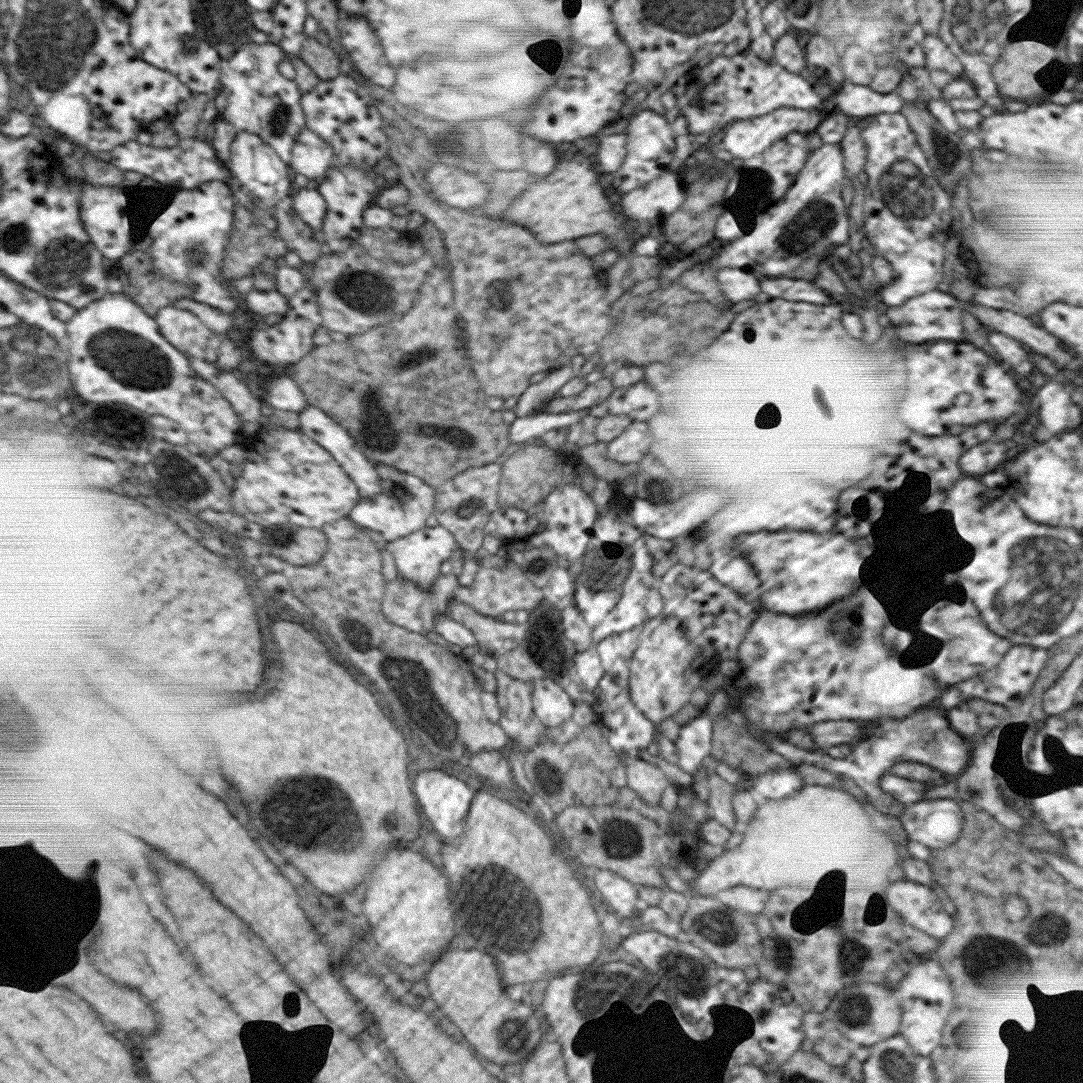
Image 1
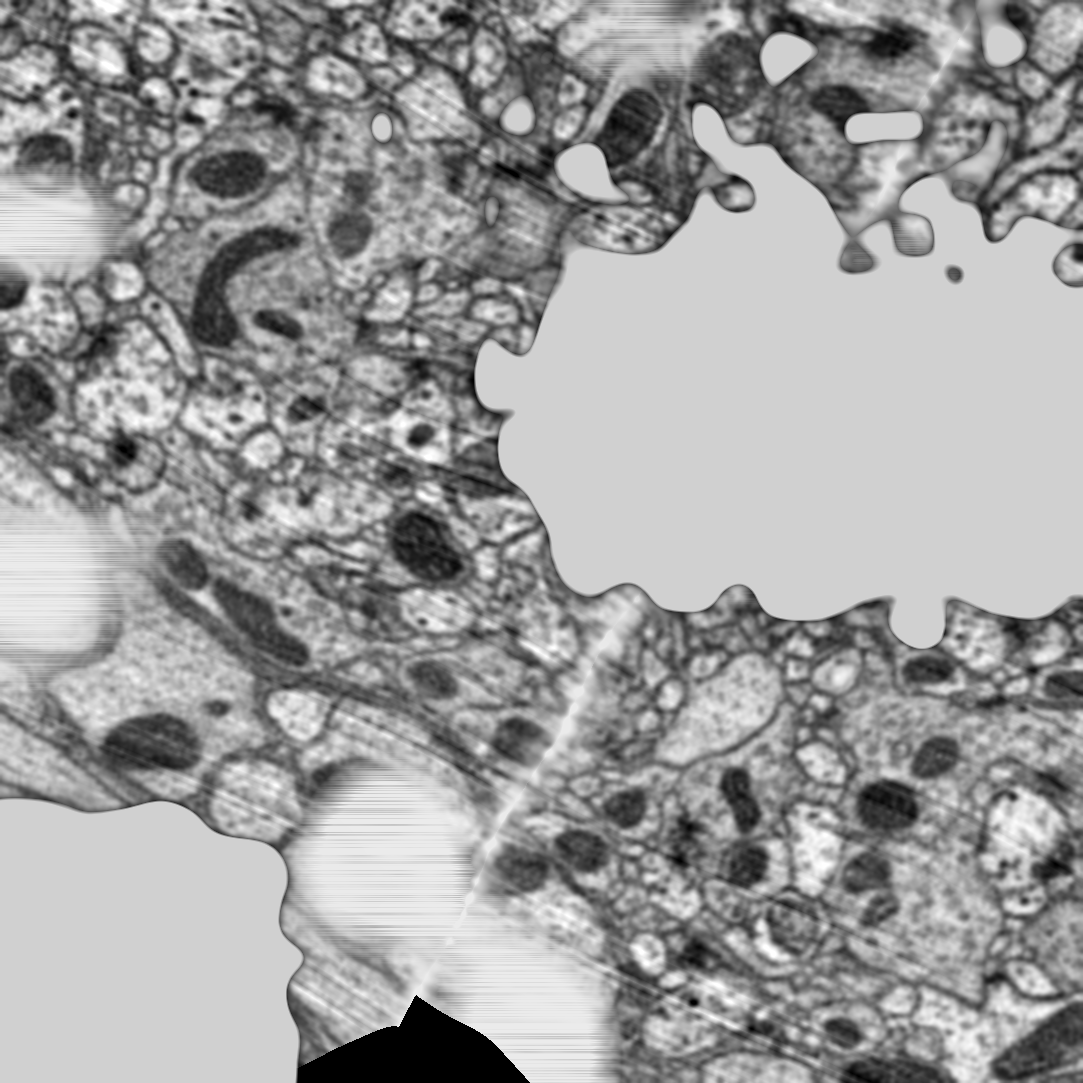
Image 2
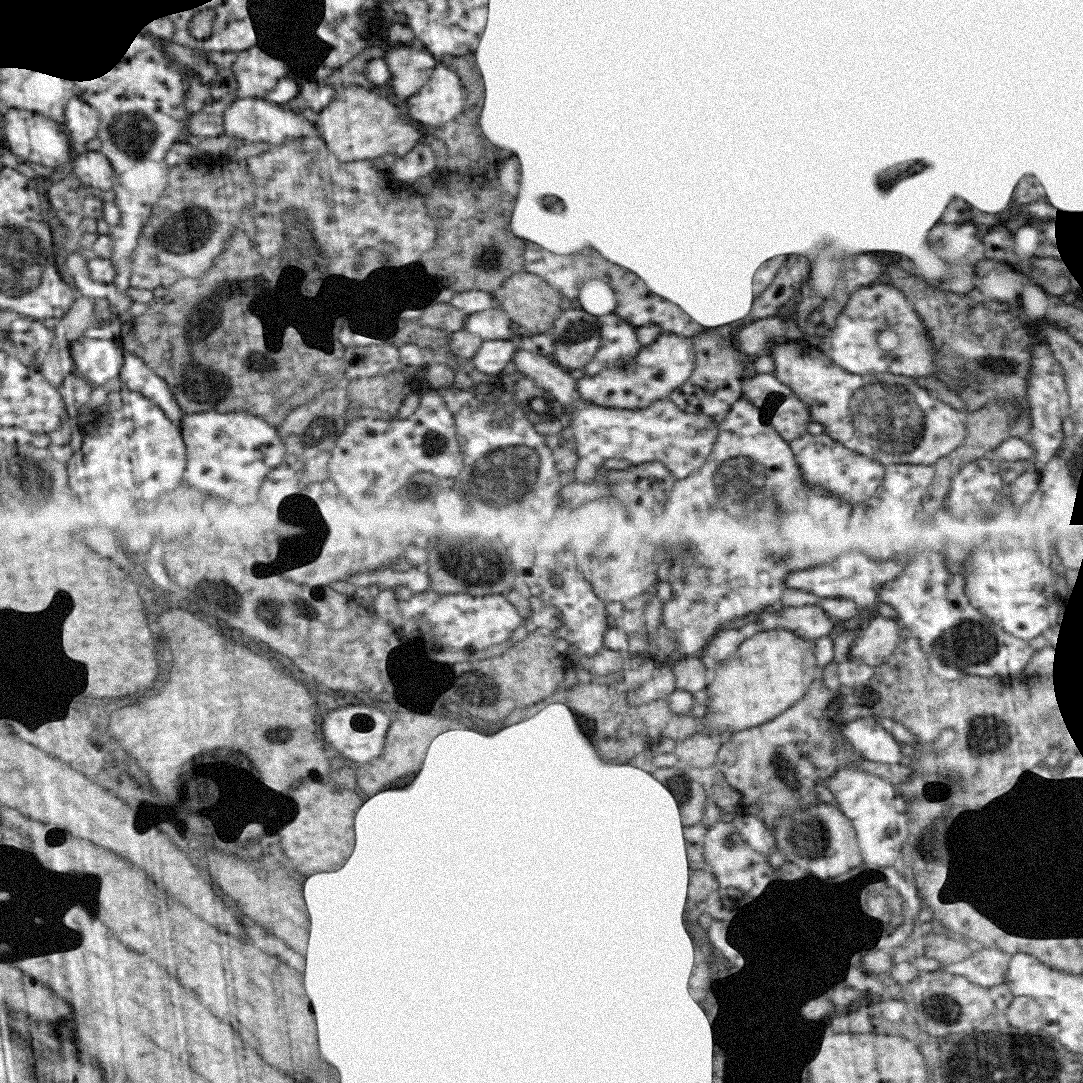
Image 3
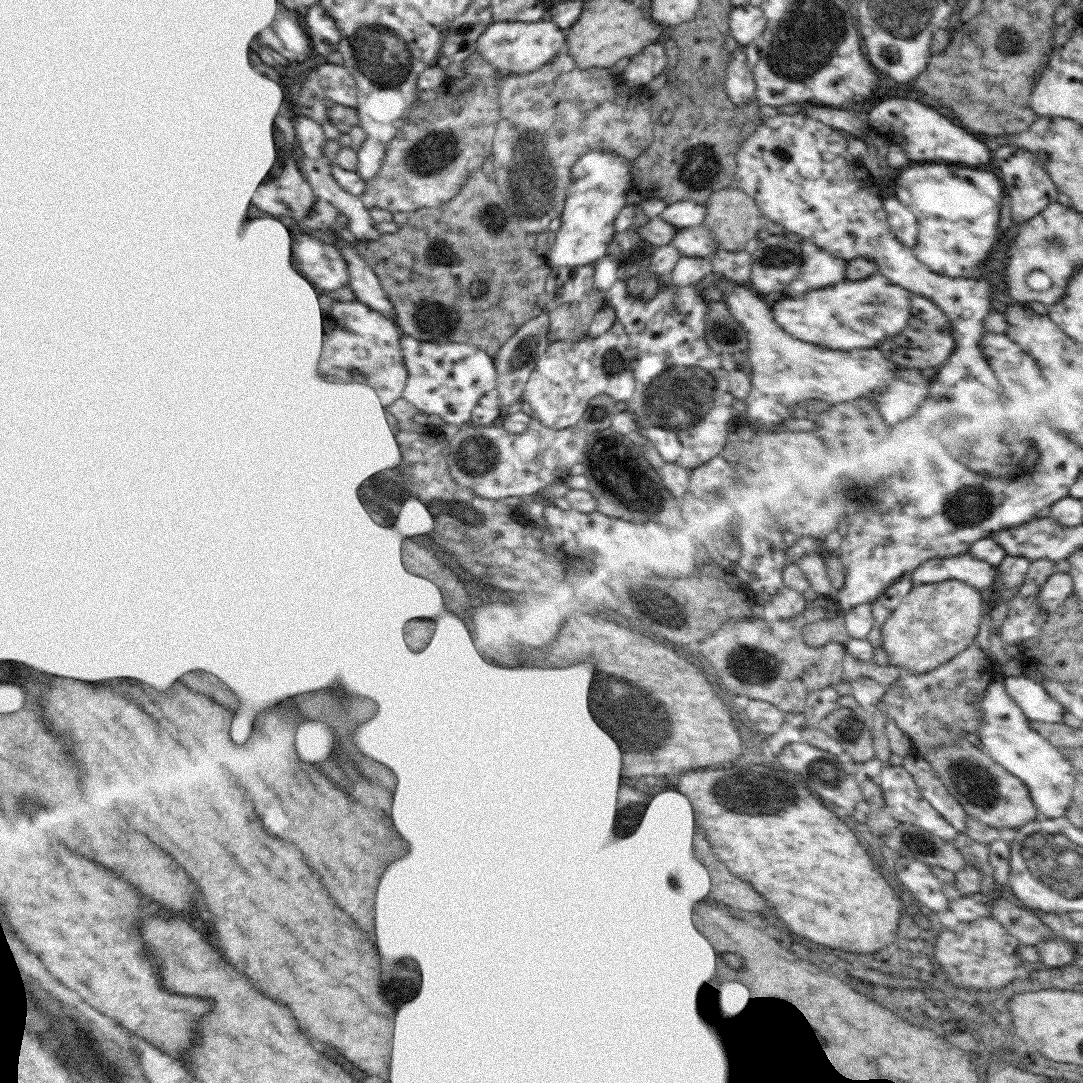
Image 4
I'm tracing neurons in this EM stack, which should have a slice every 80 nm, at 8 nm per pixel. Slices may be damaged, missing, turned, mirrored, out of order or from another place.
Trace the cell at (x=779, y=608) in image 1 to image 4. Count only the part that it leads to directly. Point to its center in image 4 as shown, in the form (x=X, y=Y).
(x=790, y=370)

